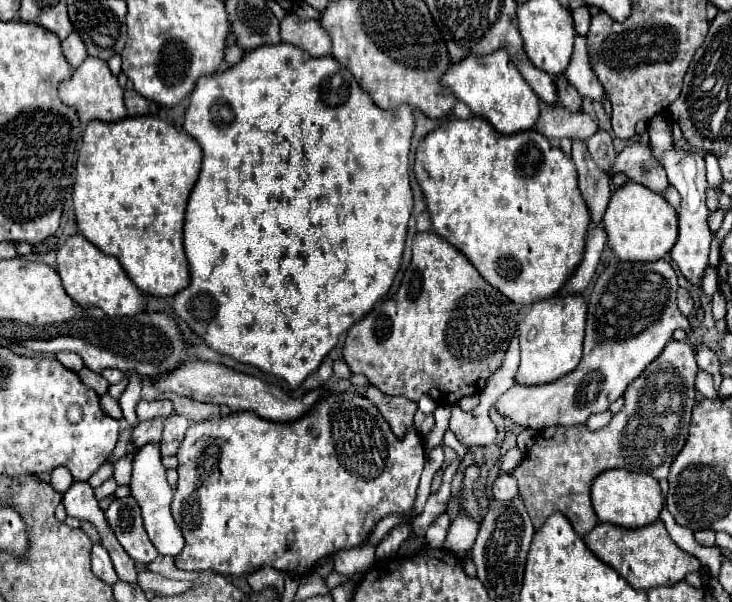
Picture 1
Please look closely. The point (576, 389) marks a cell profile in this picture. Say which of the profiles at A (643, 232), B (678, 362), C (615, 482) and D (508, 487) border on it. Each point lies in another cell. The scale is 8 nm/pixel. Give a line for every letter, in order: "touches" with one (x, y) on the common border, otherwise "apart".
A: touches (643, 261)
B: touches (647, 367)
C: apart
D: apart

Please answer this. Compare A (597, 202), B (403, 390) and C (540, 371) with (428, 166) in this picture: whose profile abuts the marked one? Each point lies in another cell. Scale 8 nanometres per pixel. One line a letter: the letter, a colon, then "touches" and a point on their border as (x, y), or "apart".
A: touches (579, 188)
B: touches (476, 269)
C: touches (541, 300)

